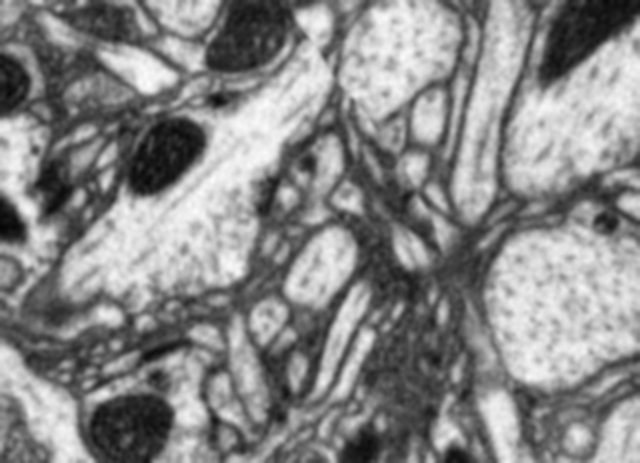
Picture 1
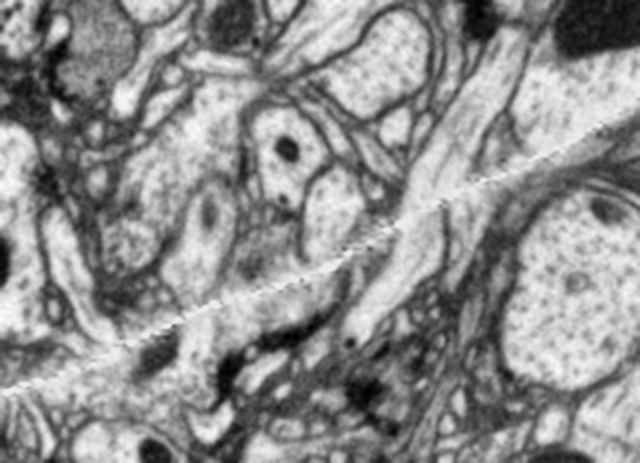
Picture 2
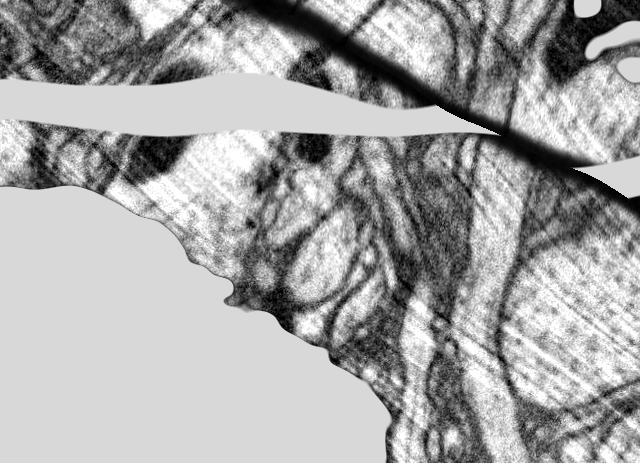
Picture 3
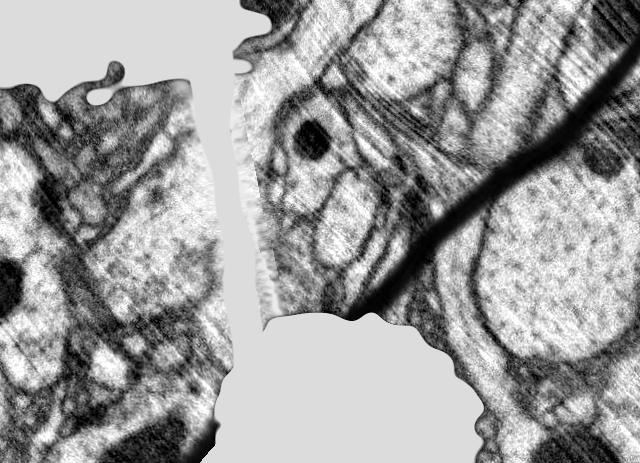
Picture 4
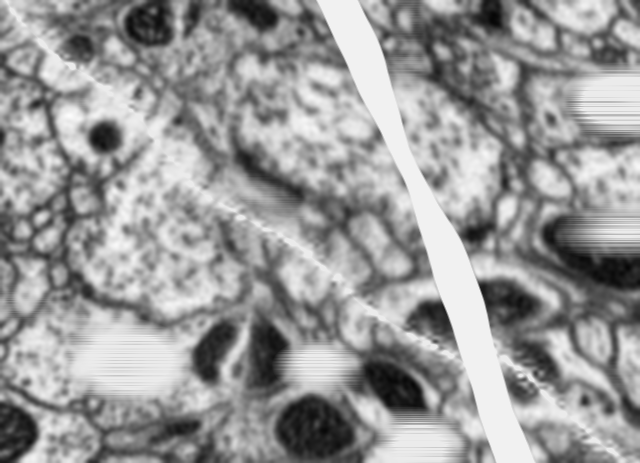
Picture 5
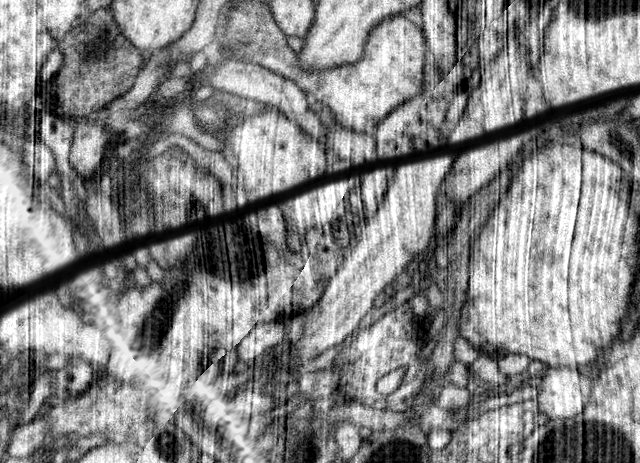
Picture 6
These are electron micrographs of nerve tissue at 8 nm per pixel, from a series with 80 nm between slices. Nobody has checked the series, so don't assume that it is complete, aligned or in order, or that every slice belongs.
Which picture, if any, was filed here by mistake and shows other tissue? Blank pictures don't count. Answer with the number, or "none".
5

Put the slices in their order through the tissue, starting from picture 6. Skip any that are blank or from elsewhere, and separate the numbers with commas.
6, 2, 4, 3, 1

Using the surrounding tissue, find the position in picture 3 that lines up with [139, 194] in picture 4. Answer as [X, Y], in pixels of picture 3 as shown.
[136, 154]

